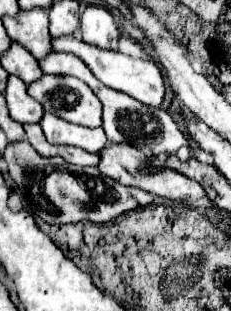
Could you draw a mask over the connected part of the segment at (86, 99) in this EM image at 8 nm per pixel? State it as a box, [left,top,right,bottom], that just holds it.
[28,76,102,126]

